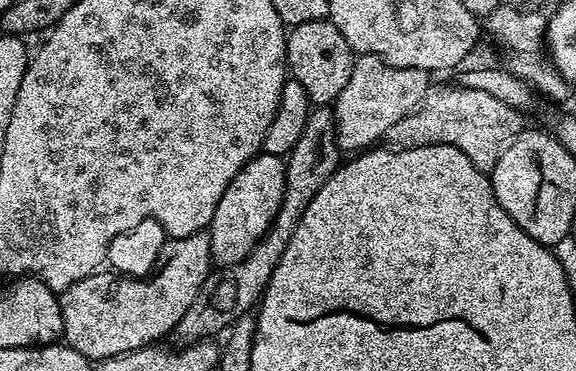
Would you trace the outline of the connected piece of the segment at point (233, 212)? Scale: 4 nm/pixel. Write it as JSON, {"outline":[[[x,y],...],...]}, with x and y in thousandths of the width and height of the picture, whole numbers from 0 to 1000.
{"outline":[[[441,418],[396,488],[396,509],[389,509],[389,531],[375,553],[375,574],[361,615],[365,636],[365,682],[373,712],[398,714],[415,709],[472,606],[479,574],[486,563],[486,542],[497,507],[497,445],[488,418]]]}

